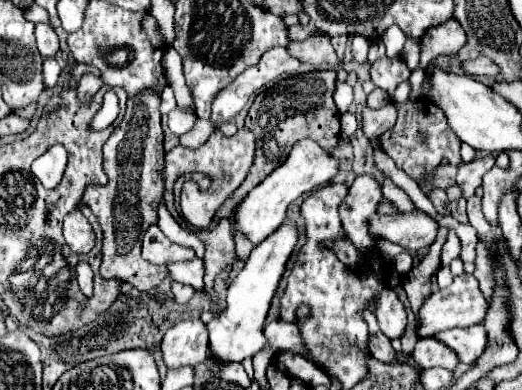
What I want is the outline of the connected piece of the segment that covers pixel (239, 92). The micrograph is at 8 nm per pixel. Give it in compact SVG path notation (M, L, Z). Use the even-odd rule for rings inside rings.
M274 47L268 53L260 57L260 61L254 67L248 67L244 73L240 73L226 89L222 89L214 103L212 103L212 117L210 121L214 125L220 125L224 121L234 119L246 105L248 97L264 87L266 83L274 81L276 77L284 73L292 73L300 67L300 61L288 55L284 47Z

